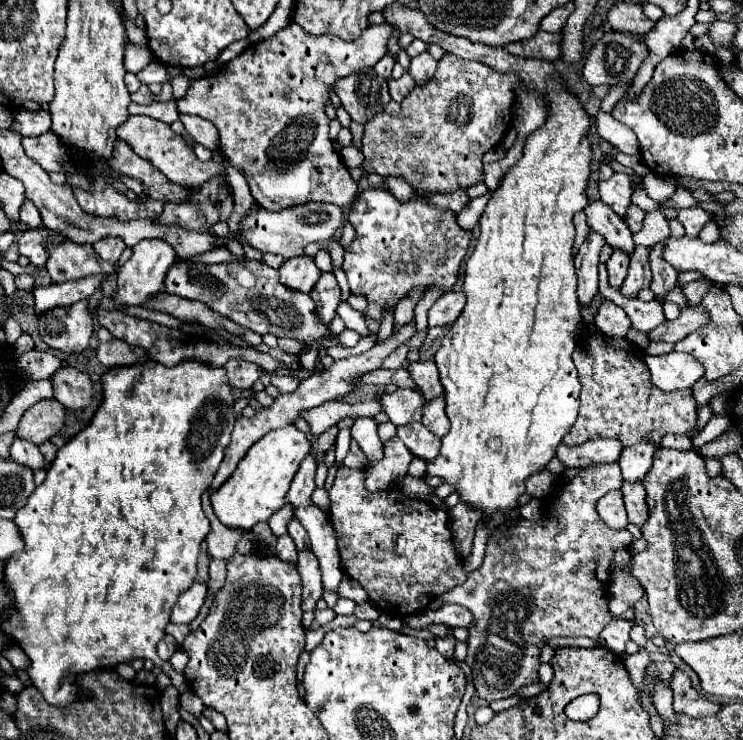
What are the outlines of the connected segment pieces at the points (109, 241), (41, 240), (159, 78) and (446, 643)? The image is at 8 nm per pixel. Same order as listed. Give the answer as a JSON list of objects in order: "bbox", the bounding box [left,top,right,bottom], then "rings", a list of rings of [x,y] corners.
[{"bbox":[94,237,126,265],"rings":[[[106,237],[106,239],[98,241],[98,243],[94,243],[94,249],[96,249],[96,253],[98,253],[104,261],[116,265],[118,259],[120,259],[120,255],[122,255],[122,251],[126,249],[126,245],[124,245],[122,239],[118,239],[118,237]]]},{"bbox":[18,227,50,267],"rings":[[[40,227],[38,231],[26,231],[20,239],[18,239],[18,253],[22,257],[28,257],[32,265],[36,267],[42,267],[48,259],[48,253],[44,249],[44,243],[48,241],[50,237],[50,229],[46,227]]]},{"bbox":[136,62,168,84],"rings":[[[151,62],[140,73],[136,75],[138,79],[147,84],[160,83],[163,84],[168,79],[166,66]]]},{"bbox":[436,633,454,657],"rings":[[[448,633],[448,637],[444,637],[444,639],[436,639],[436,649],[444,655],[444,657],[452,657],[454,655],[454,639],[450,637],[450,633]]]}]

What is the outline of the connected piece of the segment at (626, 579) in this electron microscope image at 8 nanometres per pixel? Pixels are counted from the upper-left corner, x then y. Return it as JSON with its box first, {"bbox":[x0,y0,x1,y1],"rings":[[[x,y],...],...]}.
{"bbox":[608,571,644,617],"rings":[[[614,571],[610,575],[608,593],[610,593],[610,611],[614,613],[614,617],[620,617],[626,609],[634,607],[634,603],[642,599],[644,587],[630,573]]]}

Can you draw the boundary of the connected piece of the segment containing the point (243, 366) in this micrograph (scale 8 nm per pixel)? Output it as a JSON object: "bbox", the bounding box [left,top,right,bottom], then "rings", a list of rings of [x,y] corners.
{"bbox":[226,359,260,389],"rings":[[[230,359],[226,365],[226,377],[232,389],[248,389],[254,385],[254,381],[258,379],[258,371],[260,367],[254,363],[246,363],[242,359]]]}

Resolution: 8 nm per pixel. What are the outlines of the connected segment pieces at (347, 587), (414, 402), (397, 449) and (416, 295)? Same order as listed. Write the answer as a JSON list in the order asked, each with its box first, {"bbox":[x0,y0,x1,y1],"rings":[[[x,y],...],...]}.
[{"bbox":[338,575,368,605],"rings":[[[348,575],[342,577],[342,583],[340,583],[340,587],[338,587],[338,595],[340,595],[340,597],[348,597],[348,599],[356,601],[358,605],[368,601],[368,595],[366,595],[366,591],[360,587],[360,583],[354,581],[354,579],[350,579]]]},{"bbox":[380,389,426,427],"rings":[[[396,389],[394,393],[384,395],[380,403],[390,421],[396,427],[400,427],[422,419],[422,409],[426,405],[426,399],[422,399],[422,395],[418,395],[416,389]]]},{"bbox":[366,437,412,491],"rings":[[[394,437],[388,443],[384,443],[384,457],[376,463],[368,463],[368,475],[366,475],[366,487],[370,491],[382,491],[388,485],[400,481],[408,465],[412,461],[412,453],[406,449],[406,445]]]},{"bbox":[394,291,424,331],"rings":[[[414,291],[408,299],[402,299],[394,309],[394,331],[402,325],[408,325],[414,319],[414,305],[420,301],[424,291]]]}]

